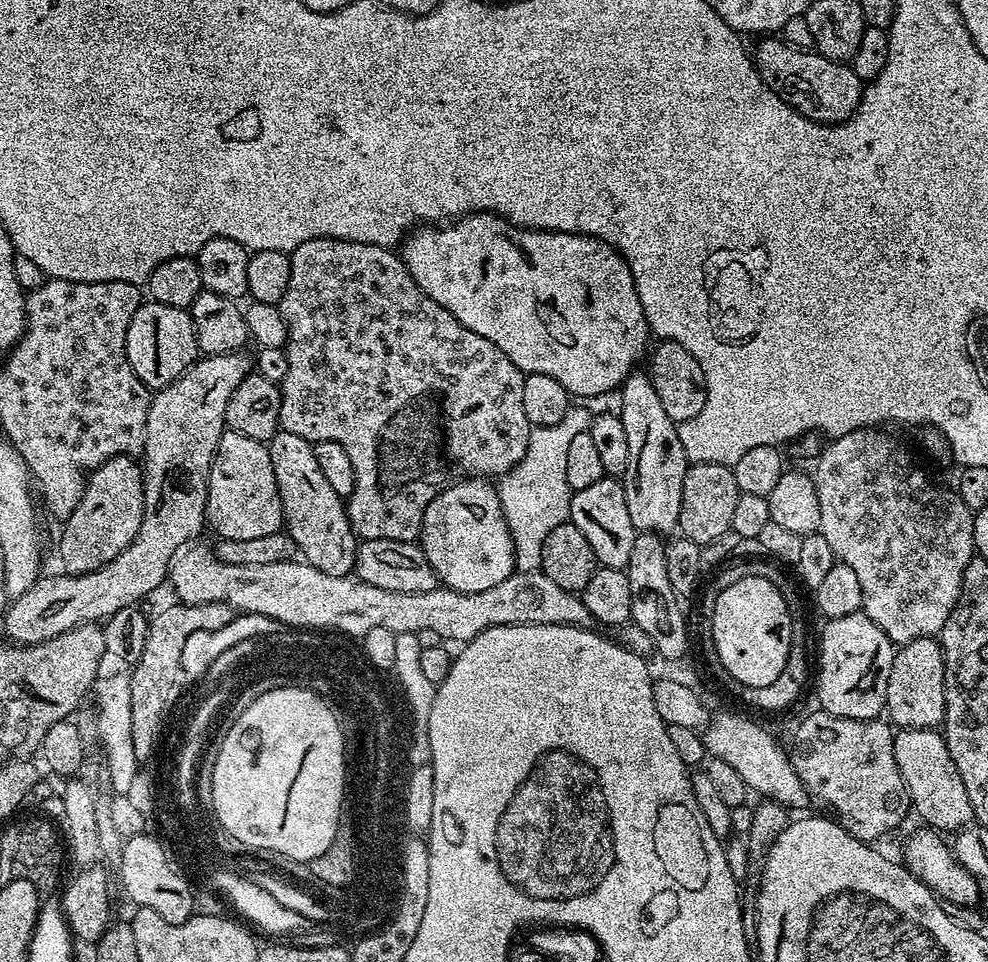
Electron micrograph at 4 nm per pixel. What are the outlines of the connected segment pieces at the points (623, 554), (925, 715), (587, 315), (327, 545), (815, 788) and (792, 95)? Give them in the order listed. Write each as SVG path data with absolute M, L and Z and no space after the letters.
M605 478L586 486L586 490L572 492L570 496L570 522L582 530L590 550L594 550L597 561L605 568L625 569L630 562L630 552L634 547L637 530L630 522L626 511L624 486L619 479Z
M923 636L896 648L890 682L886 686L886 716L897 729L939 729L944 722L946 690L944 689L944 651L933 637Z
M470 212L443 226L417 227L407 233L403 248L406 270L438 306L450 310L466 330L494 342L525 374L546 374L573 397L615 393L636 363L645 359L650 333L630 266L619 252L594 236L541 232L510 224L495 212Z
M279 429L267 441L270 464L274 468L275 484L283 506L284 528L293 538L299 555L307 564L330 577L349 577L356 566L358 537L349 522L347 505L331 489L330 482L323 476L308 440Z
M823 710L815 711L797 726L792 748L790 744L794 770L806 786L809 797L813 801L821 800L829 808L827 811L843 824L851 836L865 842L876 842L879 836L898 827L907 818L908 812L910 816L908 787L906 782L902 782L902 774L898 774L898 762L894 762L893 725L880 718L855 720L838 718Z
M772 34L765 35L761 40L764 41L757 46L756 52L754 48L756 69L762 82L766 86L770 86L770 90L774 94L778 94L778 98L782 98L782 102L789 104L794 111L802 114L807 120L819 120L822 124L838 124L856 115L862 95L862 77L854 74L851 63L831 60L820 52L788 44L784 39Z

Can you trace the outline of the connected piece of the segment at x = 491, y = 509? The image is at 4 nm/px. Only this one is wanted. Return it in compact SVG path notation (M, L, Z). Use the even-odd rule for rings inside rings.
M465 478L440 492L426 506L426 514L422 518L422 530L418 537L420 549L424 551L426 562L436 572L436 579L443 587L452 591L476 592L489 590L498 582L510 578L516 568L516 555L510 538L510 530L504 521L500 493L492 488L487 479Z

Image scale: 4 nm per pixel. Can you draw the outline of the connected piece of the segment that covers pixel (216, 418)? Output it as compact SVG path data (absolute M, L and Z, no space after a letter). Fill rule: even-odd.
M239 351L225 356L204 356L197 359L196 363L191 364L179 378L170 382L170 386L159 389L152 396L152 405L148 408L146 418L142 453L144 517L142 526L138 526L138 534L134 534L134 542L130 542L130 546L126 546L126 550L118 554L118 558L114 558L106 566L93 572L81 576L41 575L40 579L34 582L34 586L30 586L26 594L15 597L3 613L4 632L8 635L5 637L11 643L21 646L41 644L50 638L58 638L58 634L66 634L66 630L76 628L80 624L103 622L118 610L144 602L140 600L146 599L163 580L165 583L169 579L172 561L176 559L181 549L195 541L192 539L200 531L205 531L208 471L212 468L212 459L216 456L220 435L226 431L224 419L230 396L250 374L250 360L244 355L243 351Z

